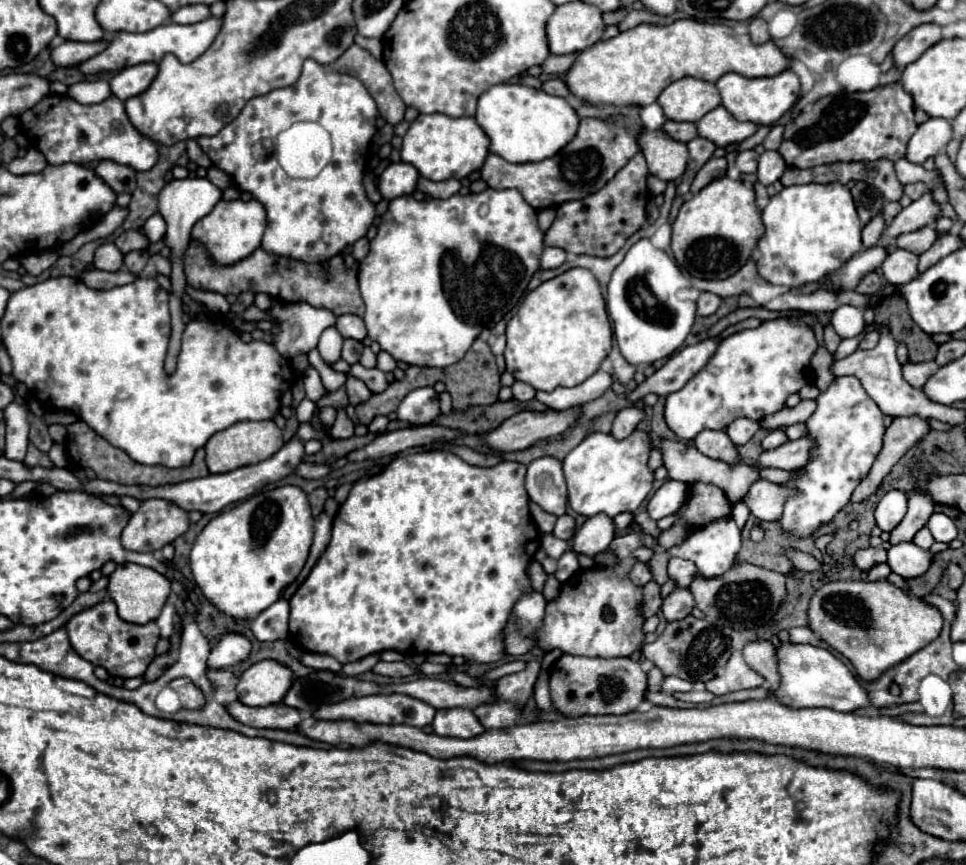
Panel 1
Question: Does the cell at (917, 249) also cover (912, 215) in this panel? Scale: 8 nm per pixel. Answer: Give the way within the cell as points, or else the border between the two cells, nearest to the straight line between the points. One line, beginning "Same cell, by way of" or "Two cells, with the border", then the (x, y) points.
Two cells, with the border (897, 238), (900, 235), (903, 235), (904, 233), (912, 233), (912, 231), (918, 231), (918, 229), (922, 229), (922, 227), (935, 226)

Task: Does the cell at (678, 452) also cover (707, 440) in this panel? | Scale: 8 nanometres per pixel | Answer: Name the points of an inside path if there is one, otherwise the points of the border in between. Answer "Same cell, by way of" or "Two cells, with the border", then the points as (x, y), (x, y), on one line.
Two cells, with the border (691, 443), (696, 446), (696, 449), (702, 455), (706, 455), (706, 457), (716, 461), (723, 461), (732, 467), (735, 467), (742, 461)

